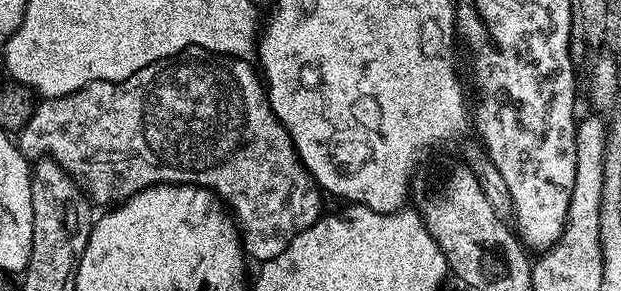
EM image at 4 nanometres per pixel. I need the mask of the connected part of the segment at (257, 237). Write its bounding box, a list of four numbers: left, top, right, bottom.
[18,49,322,263]

